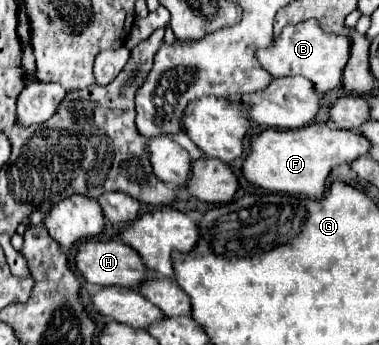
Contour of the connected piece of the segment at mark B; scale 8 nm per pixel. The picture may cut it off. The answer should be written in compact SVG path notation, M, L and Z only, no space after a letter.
M316 22L286 26L286 30L282 30L282 34L272 40L272 46L256 52L256 58L266 72L270 72L276 78L300 74L312 82L318 94L324 94L340 84L342 66L346 66L348 56L350 56L350 38L346 38L344 34L322 34Z

